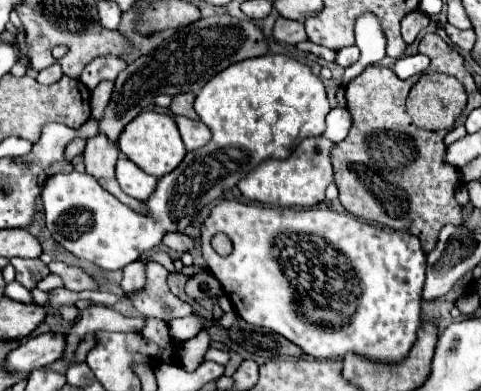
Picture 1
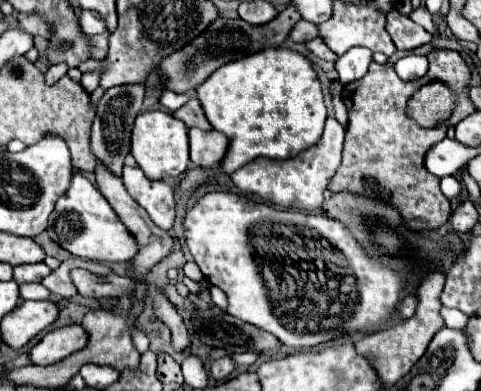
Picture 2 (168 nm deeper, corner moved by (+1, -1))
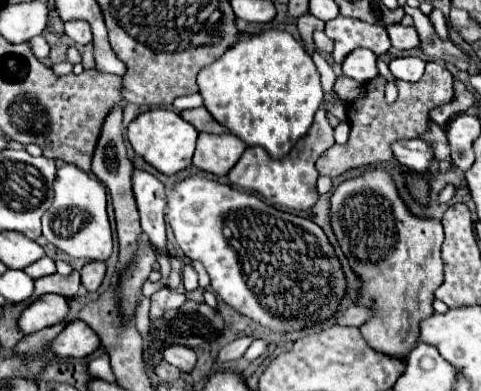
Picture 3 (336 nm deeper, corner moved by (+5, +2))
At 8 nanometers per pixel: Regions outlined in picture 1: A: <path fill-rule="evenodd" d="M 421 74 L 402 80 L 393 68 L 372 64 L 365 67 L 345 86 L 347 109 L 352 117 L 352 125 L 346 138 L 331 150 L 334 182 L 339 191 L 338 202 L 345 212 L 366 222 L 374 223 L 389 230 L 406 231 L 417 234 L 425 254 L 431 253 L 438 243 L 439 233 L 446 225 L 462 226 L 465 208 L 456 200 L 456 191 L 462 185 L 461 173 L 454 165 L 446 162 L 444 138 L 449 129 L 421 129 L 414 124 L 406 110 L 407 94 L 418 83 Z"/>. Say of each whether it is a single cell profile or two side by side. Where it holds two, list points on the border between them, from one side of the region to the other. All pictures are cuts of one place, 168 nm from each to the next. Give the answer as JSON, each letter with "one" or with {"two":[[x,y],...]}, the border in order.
{"A":"one"}

